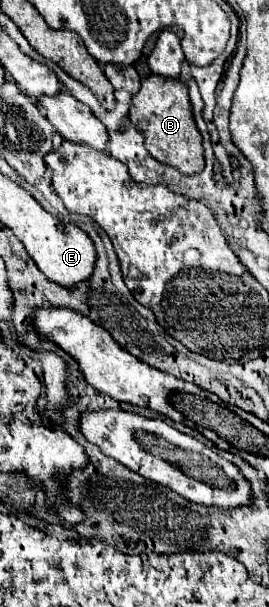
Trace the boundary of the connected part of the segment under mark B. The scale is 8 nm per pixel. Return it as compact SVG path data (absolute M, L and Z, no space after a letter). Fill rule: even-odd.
M157 74L147 76L141 84L141 90L133 96L129 118L137 132L145 138L145 148L155 160L169 164L187 176L203 170L201 134L193 120L187 86L181 80L163 78Z

